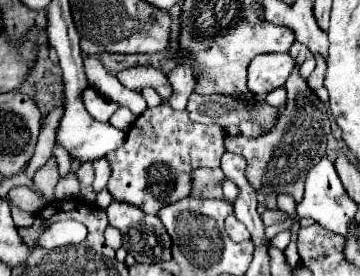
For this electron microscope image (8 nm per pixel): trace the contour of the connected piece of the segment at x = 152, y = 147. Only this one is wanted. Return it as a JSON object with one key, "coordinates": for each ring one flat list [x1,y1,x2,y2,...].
{"coordinates":[[165,102,147,108,127,132,123,146,111,152,111,156,105,156,111,164,107,190,119,202,133,204,147,214,157,214,163,206,175,204,191,194,193,170,219,166,227,136,225,128,195,124,185,110,173,110]]}

